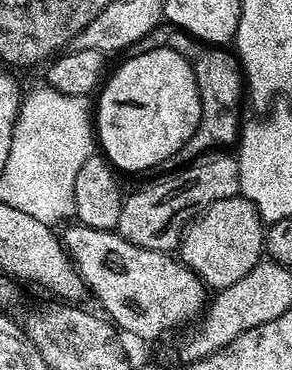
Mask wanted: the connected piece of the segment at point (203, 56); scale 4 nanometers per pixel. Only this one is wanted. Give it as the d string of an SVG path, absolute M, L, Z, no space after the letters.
M180 29L172 34L167 47L180 52L180 56L184 56L190 62L192 72L196 76L196 84L202 92L202 119L196 128L196 132L188 140L188 144L184 148L180 148L180 152L175 153L178 155L178 158L171 156L168 160L162 162L162 176L173 174L175 170L188 166L191 162L209 155L219 148L233 147L240 137L240 127L244 122L244 109L242 110L242 102L244 106L244 71L242 63L238 61L237 53L231 52L229 49L226 51L226 48L218 44L200 42L197 38L193 38L186 31Z

